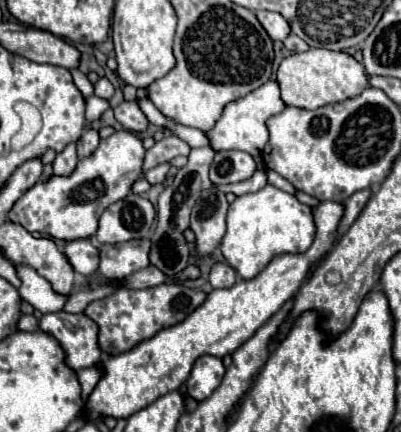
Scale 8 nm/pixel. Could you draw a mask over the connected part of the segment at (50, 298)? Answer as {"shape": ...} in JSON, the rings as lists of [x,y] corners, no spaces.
{"shape":[[[17,266],[17,274],[21,278],[19,294],[25,302],[29,302],[35,310],[47,314],[47,312],[59,312],[63,310],[69,296],[63,296],[51,288],[51,284],[39,276],[33,268]]]}

